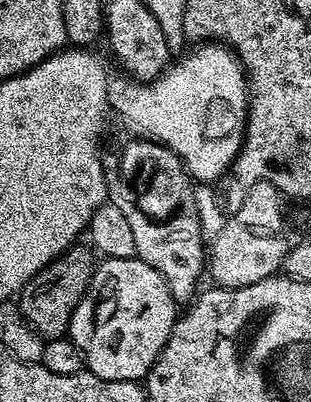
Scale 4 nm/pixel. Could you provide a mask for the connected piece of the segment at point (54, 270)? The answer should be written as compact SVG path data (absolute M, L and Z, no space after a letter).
M81 244L70 246L51 264L44 266L21 289L19 305L23 316L32 324L34 332L42 338L48 340L66 337L71 316L81 302L82 296L89 289L89 281L93 278L95 257L93 258L94 251L89 250L84 250Z

